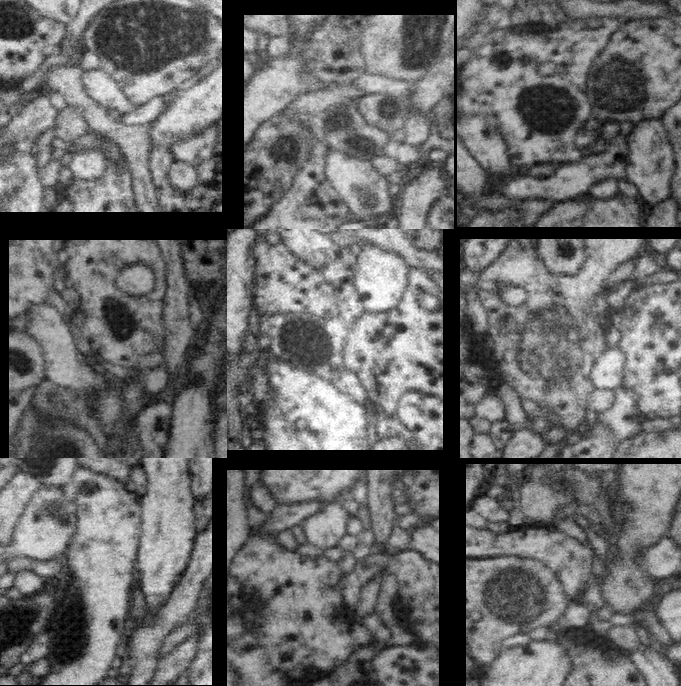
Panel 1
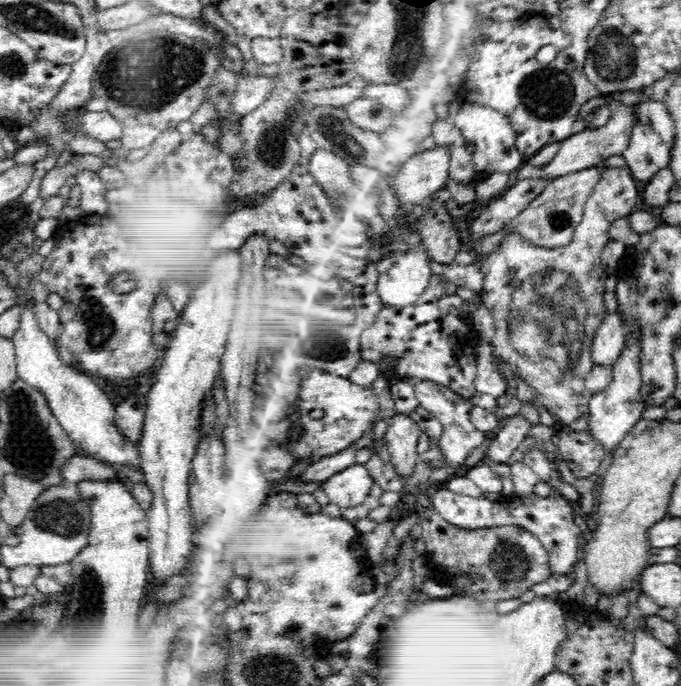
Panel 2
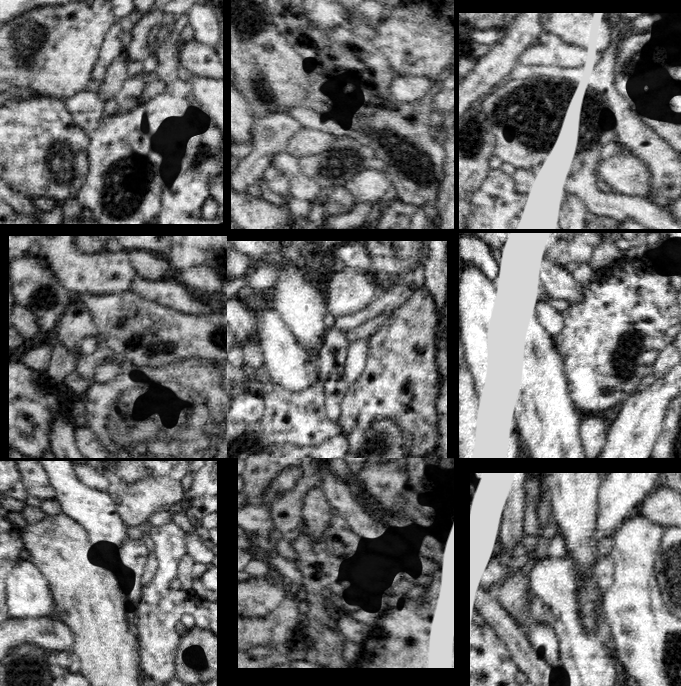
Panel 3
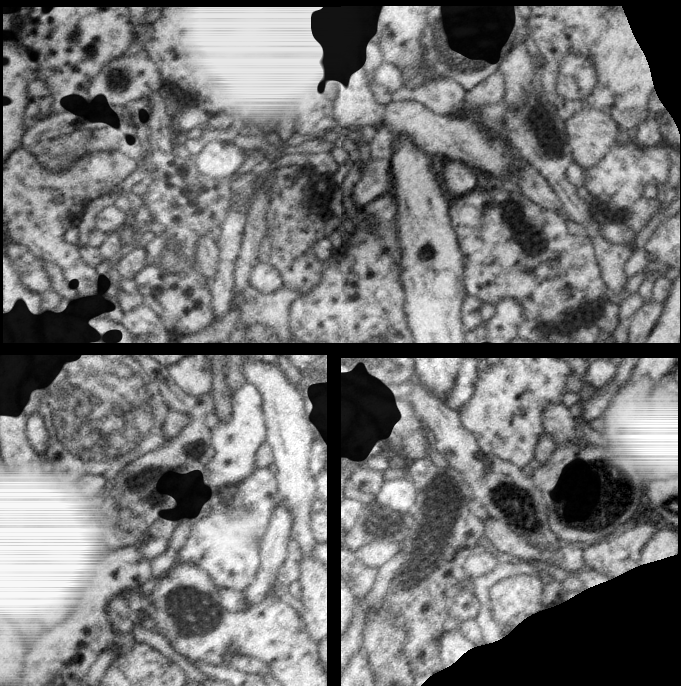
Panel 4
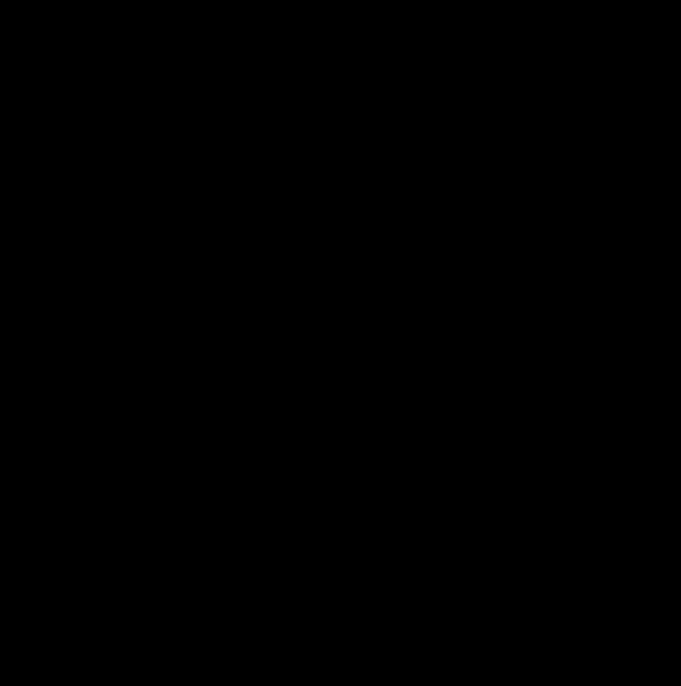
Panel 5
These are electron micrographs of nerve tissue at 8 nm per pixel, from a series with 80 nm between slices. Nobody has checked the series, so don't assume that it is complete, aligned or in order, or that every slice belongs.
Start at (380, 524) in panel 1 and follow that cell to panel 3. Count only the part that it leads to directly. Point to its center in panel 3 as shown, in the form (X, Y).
(315, 511)

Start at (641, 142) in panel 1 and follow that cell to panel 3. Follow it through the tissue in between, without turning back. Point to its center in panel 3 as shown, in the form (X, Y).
(32, 286)

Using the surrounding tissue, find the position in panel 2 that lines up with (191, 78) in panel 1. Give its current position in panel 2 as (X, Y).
(194, 112)

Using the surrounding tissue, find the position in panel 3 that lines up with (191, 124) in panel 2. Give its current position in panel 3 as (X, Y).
(502, 167)

